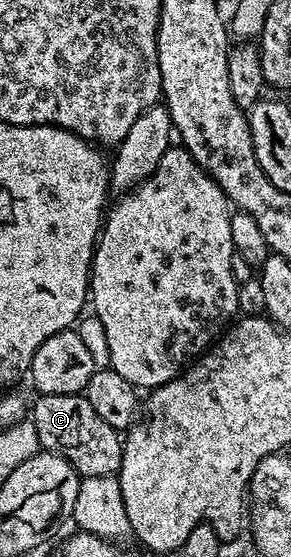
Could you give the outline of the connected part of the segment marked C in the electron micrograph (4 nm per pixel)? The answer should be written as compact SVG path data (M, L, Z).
M85 394L41 395L32 403L32 422L36 429L39 448L43 452L66 458L82 479L88 477L117 476L122 460L123 436L119 428L108 425L96 409L86 400Z

